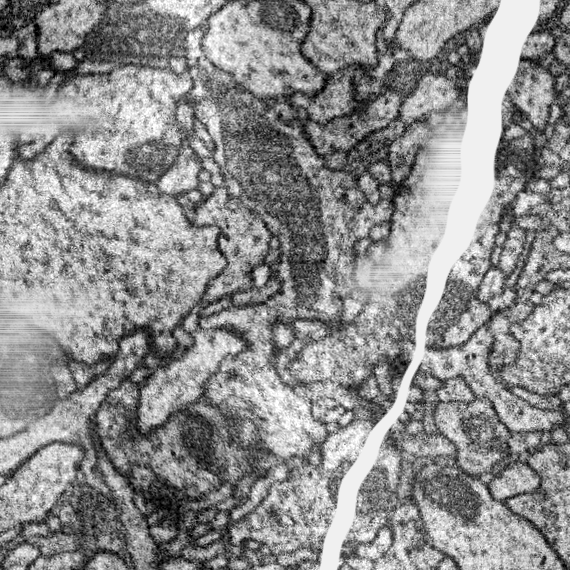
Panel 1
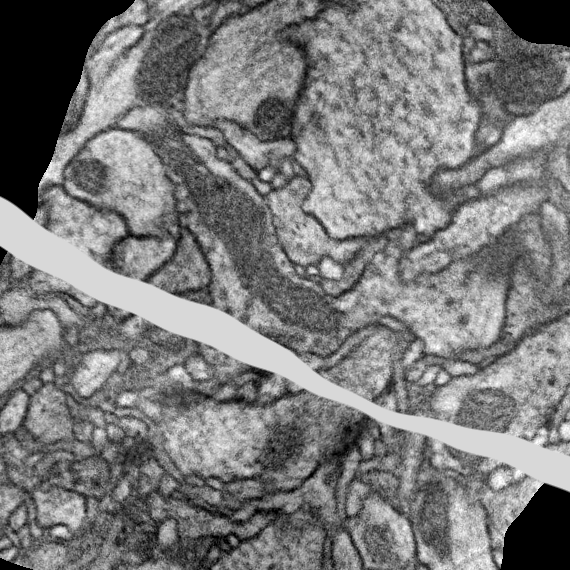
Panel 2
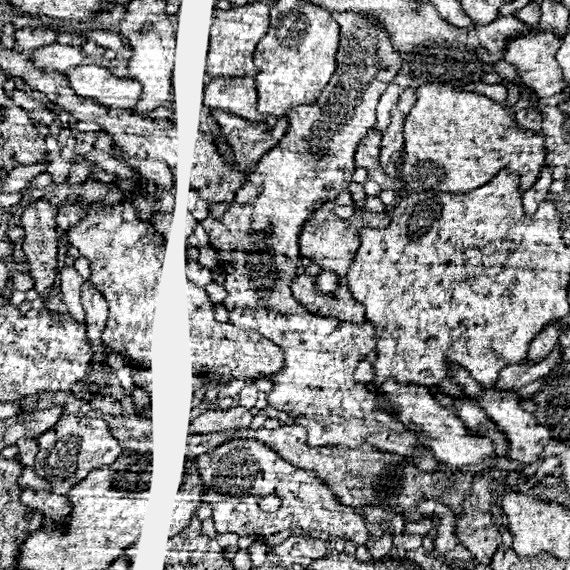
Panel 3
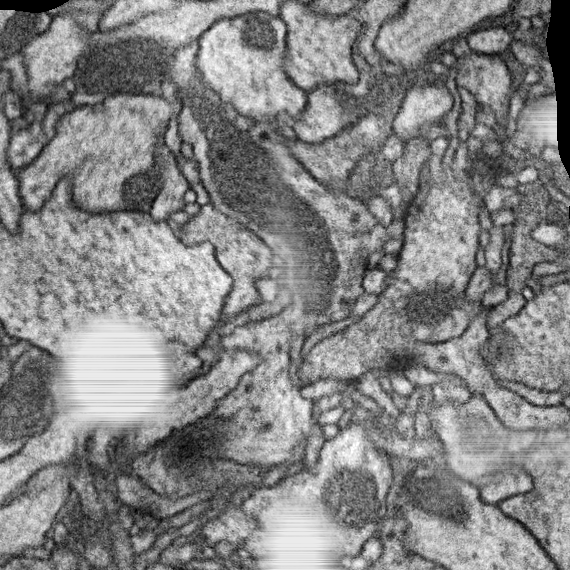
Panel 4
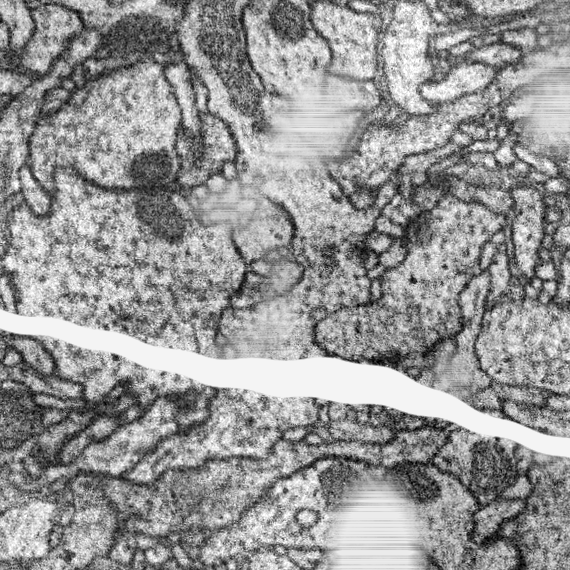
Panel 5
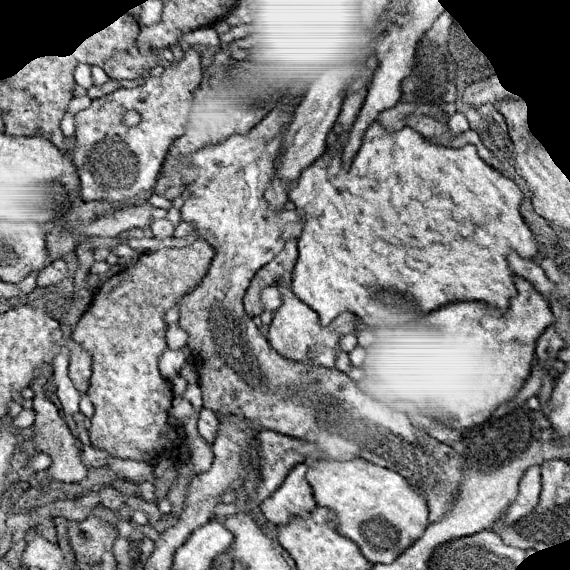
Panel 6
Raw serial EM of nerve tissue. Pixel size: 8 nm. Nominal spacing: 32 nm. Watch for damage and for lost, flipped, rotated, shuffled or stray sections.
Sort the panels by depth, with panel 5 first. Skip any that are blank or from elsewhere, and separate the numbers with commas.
5, 3, 6, 2, 4, 1

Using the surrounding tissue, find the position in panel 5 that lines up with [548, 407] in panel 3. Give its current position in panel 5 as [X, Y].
[31, 419]

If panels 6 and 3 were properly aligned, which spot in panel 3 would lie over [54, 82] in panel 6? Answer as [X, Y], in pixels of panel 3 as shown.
[215, 569]

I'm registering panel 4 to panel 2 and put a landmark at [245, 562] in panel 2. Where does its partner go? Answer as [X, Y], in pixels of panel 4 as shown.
[545, 313]

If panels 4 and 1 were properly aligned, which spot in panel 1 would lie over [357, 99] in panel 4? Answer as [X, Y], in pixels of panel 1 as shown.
[373, 83]

